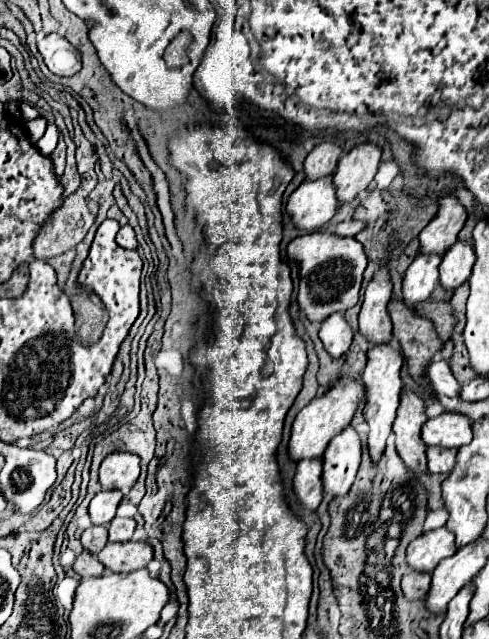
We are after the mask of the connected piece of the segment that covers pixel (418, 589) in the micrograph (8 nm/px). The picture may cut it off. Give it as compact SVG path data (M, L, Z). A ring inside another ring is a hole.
M407 571L401 579L401 589L407 599L421 599L429 593L431 587L431 573L421 571Z

